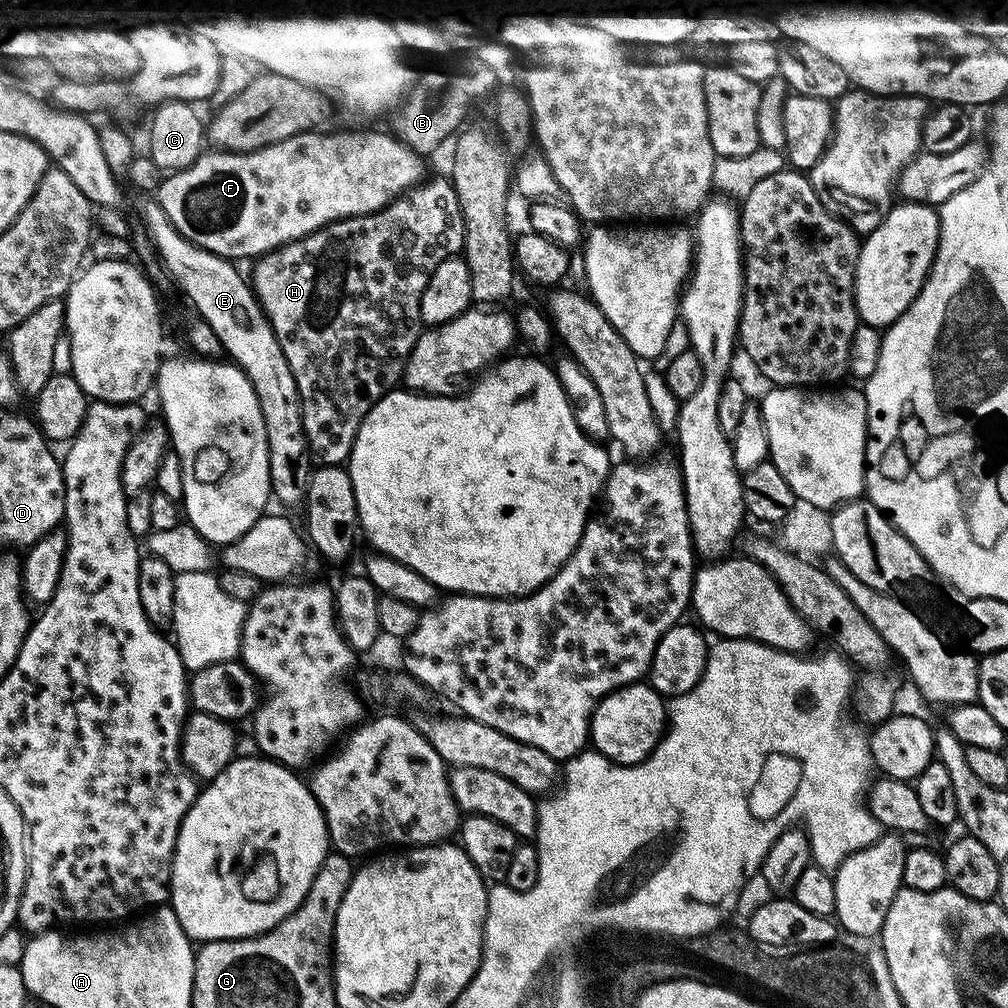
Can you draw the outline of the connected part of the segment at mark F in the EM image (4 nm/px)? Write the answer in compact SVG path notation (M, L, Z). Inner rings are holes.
M313 130L311 132L300 132L297 136L286 138L282 142L274 142L265 148L259 148L253 152L226 152L223 150L205 150L201 152L192 165L182 169L180 172L173 172L165 175L160 181L159 188L155 189L154 199L166 212L166 218L190 242L202 246L219 256L225 256L227 260L241 262L247 256L259 258L265 252L275 252L277 248L283 248L292 240L300 240L303 236L309 236L314 230L323 228L324 225L332 223L333 220L345 220L351 216L365 216L371 212L382 210L391 200L397 200L403 192L409 188L416 187L425 179L424 164L425 157L415 152L410 146L406 146L395 136L384 132L320 132L324 130Z

